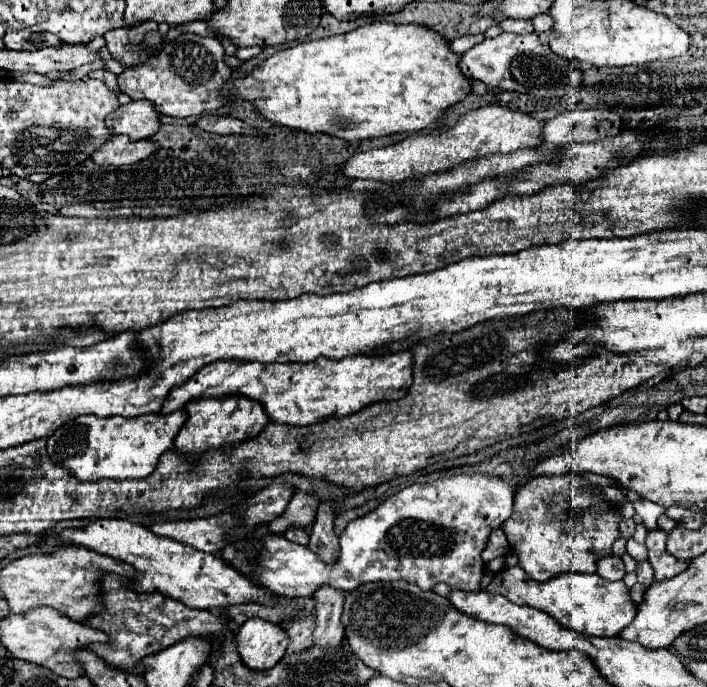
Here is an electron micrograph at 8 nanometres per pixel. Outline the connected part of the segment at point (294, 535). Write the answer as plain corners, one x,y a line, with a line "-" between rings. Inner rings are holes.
291,527
291,529
287,529
287,531
285,531
285,537
287,537
289,541
293,541
293,543
301,543
301,545
307,545
307,543
309,543
309,535
307,535
307,531
301,529
301,527

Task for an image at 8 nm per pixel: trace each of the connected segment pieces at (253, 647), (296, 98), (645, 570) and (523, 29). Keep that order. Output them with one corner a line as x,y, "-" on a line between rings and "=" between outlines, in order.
253,617
245,621
237,635
237,653
241,661
255,671
271,669
285,653
289,639
279,625
=
375,21
375,23
363,25
355,31
343,33
343,35
317,39
317,41
307,41
307,43
297,43
293,47
277,51
275,55
267,57
261,65
257,65
251,73
247,73
245,77
235,79
233,89
231,89
231,97
239,97
243,101
249,101
261,117
265,117
267,121
271,121
275,125
301,129
305,133
329,133
329,135
337,135
345,141
363,141
363,139
383,137
383,135
391,135
391,133
405,133
405,131
411,133
411,131
421,131
421,129
427,129
427,127
431,127
431,129
437,127
443,111
449,105
459,103
469,93
469,79
461,73
457,63
459,63
459,55
455,55
449,49
449,43
441,35
437,35
435,31
429,31
427,27
421,27
421,25
395,25
395,23
=
647,561
639,563
639,565
637,565
637,569
635,569
635,573
637,573
639,583
641,583
641,585
645,585
645,587
649,587
649,585
655,581
655,577
653,577
653,567
651,567
=
505,19
499,23
499,27
511,33
533,33
533,25
529,19

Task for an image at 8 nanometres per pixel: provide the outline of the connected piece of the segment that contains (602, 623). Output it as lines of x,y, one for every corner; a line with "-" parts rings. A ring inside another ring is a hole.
515,565
501,569
495,579
487,585
489,593
499,593
515,605
529,605
551,615
563,627
569,627
589,637
613,637
625,629
635,617
635,605
629,597
629,589
623,581
605,581
597,573
563,573
545,583
533,581
527,573

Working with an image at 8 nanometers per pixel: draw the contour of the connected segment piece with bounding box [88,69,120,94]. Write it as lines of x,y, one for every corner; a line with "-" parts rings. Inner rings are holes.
94,70
91,71
88,76
90,78
94,78
94,79
99,79
101,81
103,81
110,89
112,89
113,91
116,91
116,93
118,94
120,92
120,89
117,85
117,81
116,81
116,76
112,73
110,73
107,70

